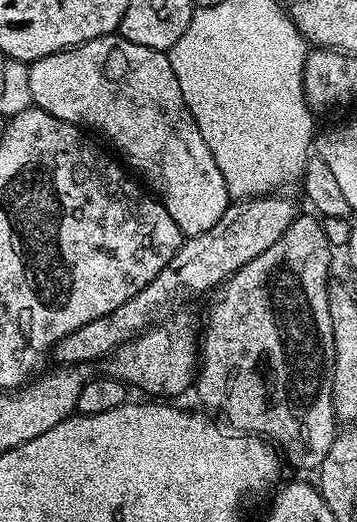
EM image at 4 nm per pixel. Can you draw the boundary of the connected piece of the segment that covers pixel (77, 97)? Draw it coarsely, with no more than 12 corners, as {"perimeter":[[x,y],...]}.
{"perimeter":[[164,50],[30,62],[34,108],[106,144],[184,238],[229,204]]}

